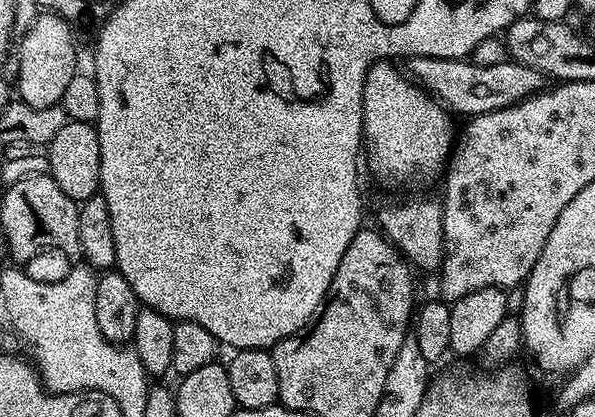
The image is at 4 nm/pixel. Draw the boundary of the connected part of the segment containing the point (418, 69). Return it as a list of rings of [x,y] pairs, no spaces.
[[[408,58],[407,73],[413,82],[427,90],[441,106],[453,115],[489,114],[507,106],[521,102],[532,94],[545,89],[546,76],[542,72],[530,68],[521,62],[511,60],[502,64],[480,66],[478,63],[463,58]]]

